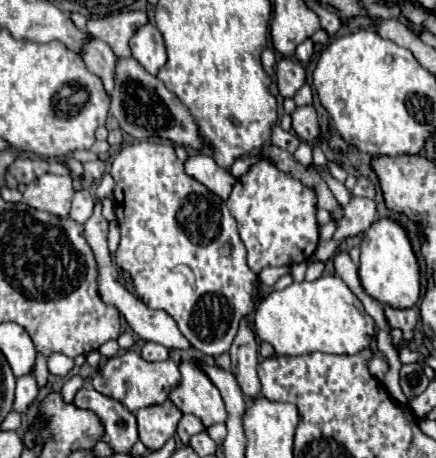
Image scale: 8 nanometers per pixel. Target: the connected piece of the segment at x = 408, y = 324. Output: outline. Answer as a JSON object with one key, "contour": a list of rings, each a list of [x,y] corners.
{"contour":[[[384,308],[384,312],[386,312],[386,318],[388,318],[388,324],[392,328],[402,330],[402,344],[408,344],[414,336],[414,328],[416,328],[416,322],[418,322],[416,310],[414,308],[410,308],[410,310]]]}

